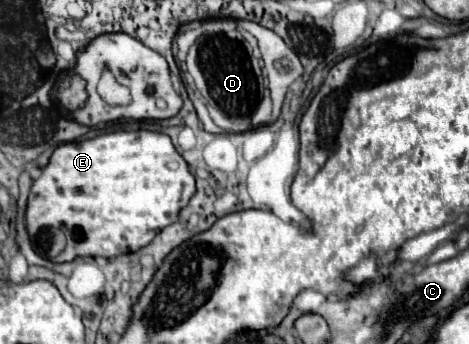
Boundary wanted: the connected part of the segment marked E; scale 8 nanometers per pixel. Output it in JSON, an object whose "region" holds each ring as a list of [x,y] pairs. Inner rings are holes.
{"region":[[[152,130],[100,134],[90,140],[62,144],[54,150],[48,166],[42,170],[42,176],[32,184],[26,212],[28,234],[34,240],[38,254],[50,258],[52,262],[70,262],[80,256],[112,258],[136,252],[142,246],[150,244],[160,230],[178,220],[180,210],[188,204],[188,200],[194,194],[194,174],[190,172],[188,162],[172,144],[170,136]],[[56,230],[66,234],[66,244],[60,252],[52,246],[52,234]],[[74,230],[80,230],[80,240],[74,240],[70,236],[70,232]]]}

